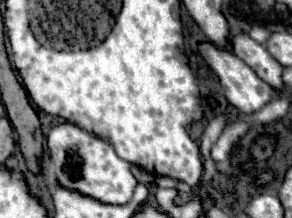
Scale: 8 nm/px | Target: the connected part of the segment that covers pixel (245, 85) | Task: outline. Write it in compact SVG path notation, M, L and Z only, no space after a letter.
M202 44L200 54L216 72L228 102L240 114L252 116L272 100L274 90L230 50L216 48L214 44Z

